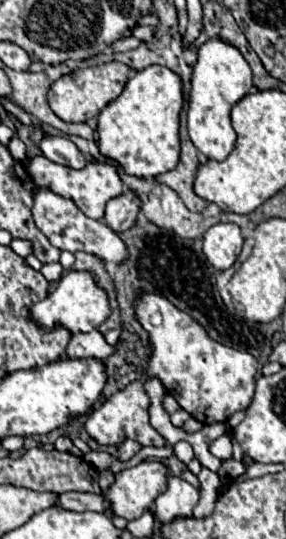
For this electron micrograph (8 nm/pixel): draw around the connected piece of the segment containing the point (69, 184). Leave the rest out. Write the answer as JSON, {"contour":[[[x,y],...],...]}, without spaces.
{"contour":[[[40,153],[34,157],[26,157],[24,165],[36,185],[40,185],[42,189],[50,189],[52,193],[58,193],[60,197],[72,199],[78,205],[78,209],[82,209],[82,213],[86,213],[90,219],[102,219],[106,203],[124,193],[124,185],[110,163],[86,163],[84,169],[76,171],[76,169],[52,163]]]}

